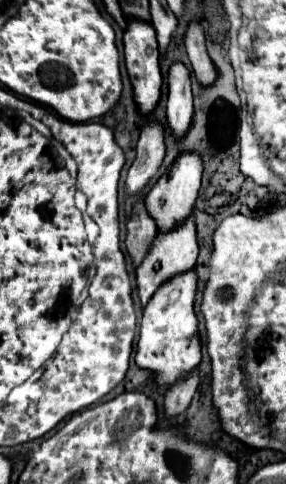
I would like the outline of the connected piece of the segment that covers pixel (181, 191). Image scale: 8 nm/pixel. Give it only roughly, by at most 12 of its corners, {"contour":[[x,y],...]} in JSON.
{"contour":[[197,152],[177,158],[145,202],[161,230],[189,216],[201,188]]}

